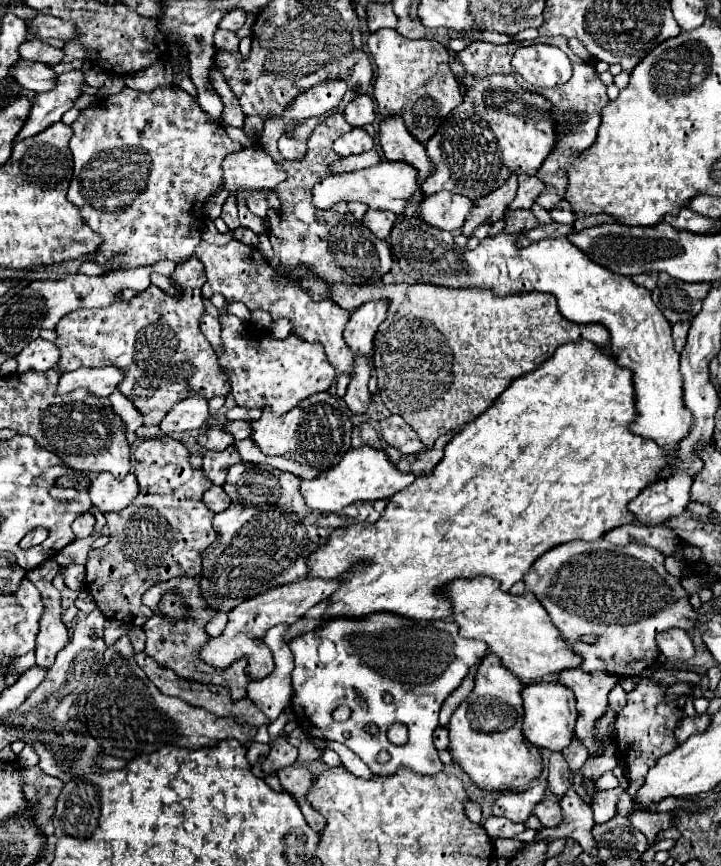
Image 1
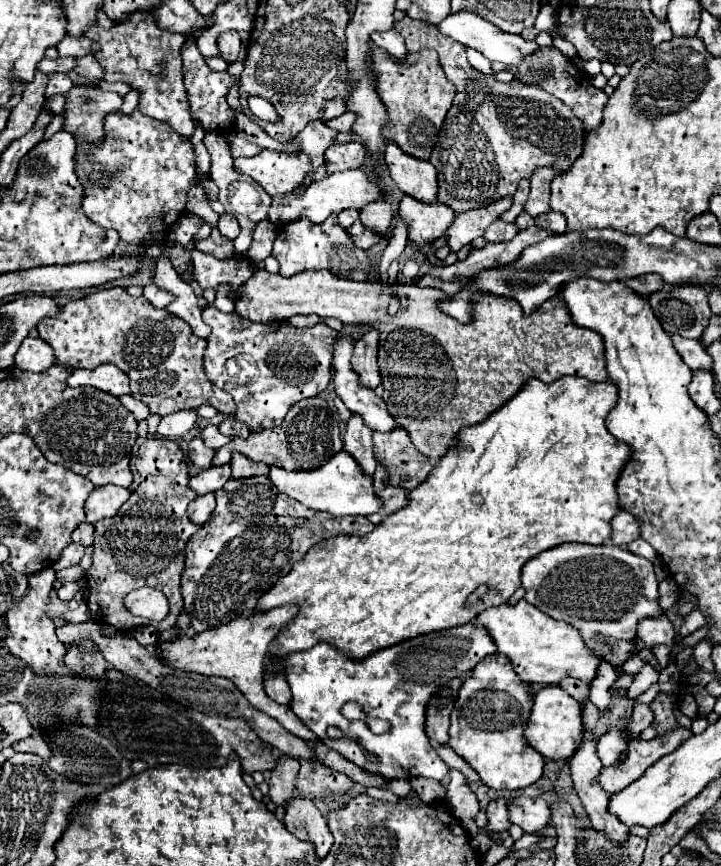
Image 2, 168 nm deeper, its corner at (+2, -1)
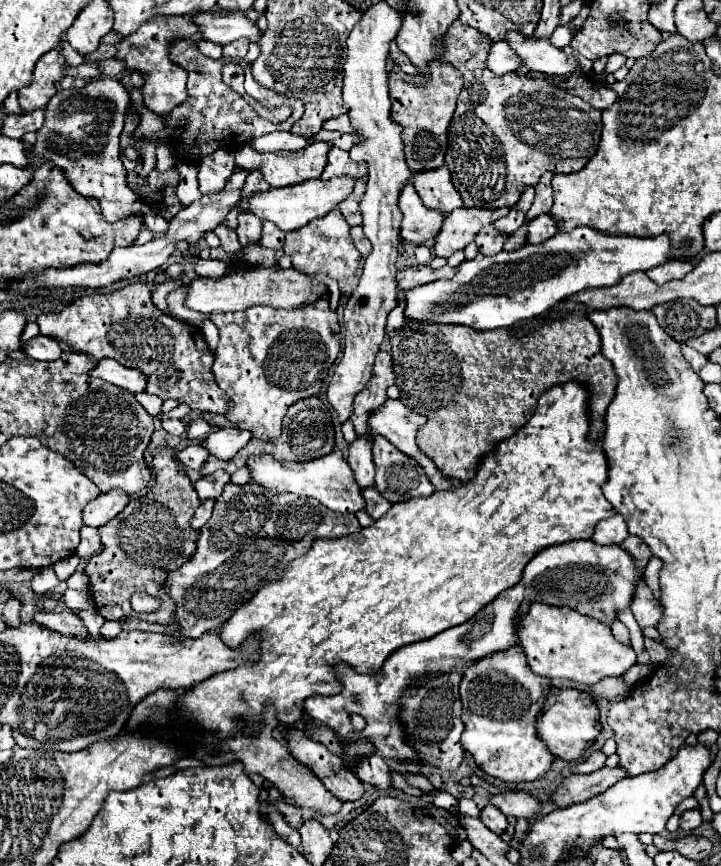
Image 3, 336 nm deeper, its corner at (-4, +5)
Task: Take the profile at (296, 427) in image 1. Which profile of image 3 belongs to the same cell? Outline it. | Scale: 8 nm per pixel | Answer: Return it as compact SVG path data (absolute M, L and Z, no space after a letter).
M309 397L309 399L301 399L297 401L295 405L291 405L289 413L285 415L283 419L283 431L281 435L275 439L275 441L261 441L261 439L251 439L243 449L239 449L239 453L229 459L229 461L221 461L221 459L215 459L215 457L209 457L205 461L205 465L201 467L201 475L211 475L213 471L217 469L223 469L227 471L229 475L235 473L237 469L241 469L247 461L247 455L259 455L259 453L267 453L271 455L273 459L279 459L279 461L311 461L311 459L317 459L317 457L323 457L327 453L333 451L333 423L331 423L331 415L333 415L333 409L327 401L319 399L319 397Z

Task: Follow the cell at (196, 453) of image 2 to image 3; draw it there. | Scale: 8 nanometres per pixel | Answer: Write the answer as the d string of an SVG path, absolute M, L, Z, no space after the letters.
M191 445L191 447L185 447L183 451L179 451L177 455L177 461L181 463L181 465L185 465L187 469L201 469L201 465L207 461L207 457L209 457L209 453L201 447L201 445Z

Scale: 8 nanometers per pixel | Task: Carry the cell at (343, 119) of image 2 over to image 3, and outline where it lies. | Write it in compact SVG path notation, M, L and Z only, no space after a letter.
M341 115L341 117L335 117L335 119L329 119L323 129L331 129L331 131L341 131L341 133L353 133L353 127L351 127L351 121L349 121L349 115Z

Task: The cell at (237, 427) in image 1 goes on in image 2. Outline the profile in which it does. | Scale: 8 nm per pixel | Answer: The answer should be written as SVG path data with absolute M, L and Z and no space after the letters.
M207 425L205 431L201 431L201 439L205 439L205 445L211 449L219 449L231 441L231 437L223 435L215 425Z

